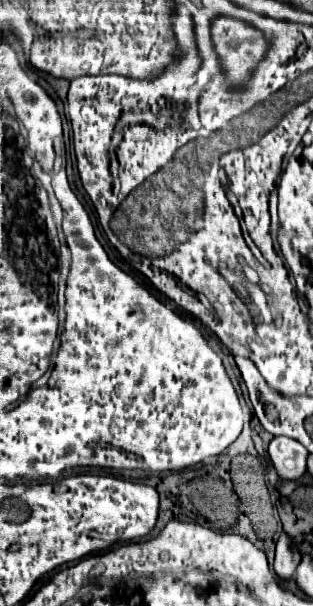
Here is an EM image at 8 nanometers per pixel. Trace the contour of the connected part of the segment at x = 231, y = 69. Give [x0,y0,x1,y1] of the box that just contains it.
[212,18,266,84]

